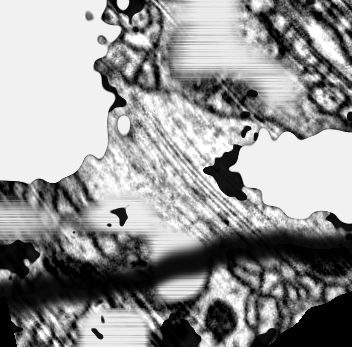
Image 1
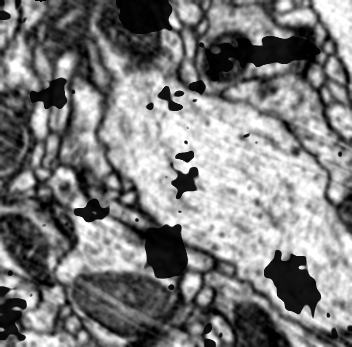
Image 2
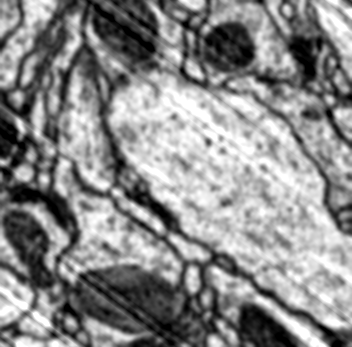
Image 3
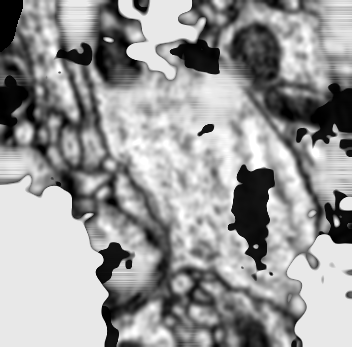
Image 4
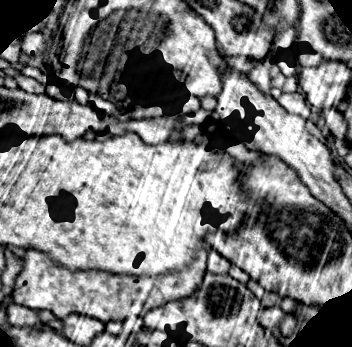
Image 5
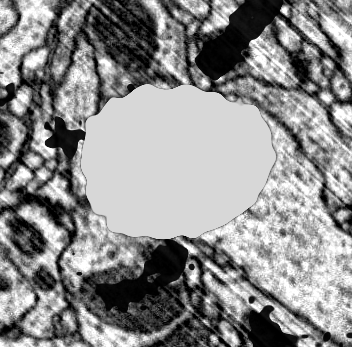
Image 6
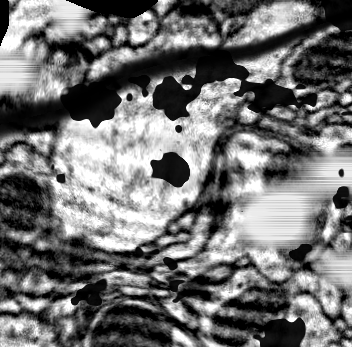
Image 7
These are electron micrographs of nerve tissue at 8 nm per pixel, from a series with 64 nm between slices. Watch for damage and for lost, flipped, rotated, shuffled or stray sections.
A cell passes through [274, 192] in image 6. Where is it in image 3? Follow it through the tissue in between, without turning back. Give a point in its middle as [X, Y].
[230, 174]

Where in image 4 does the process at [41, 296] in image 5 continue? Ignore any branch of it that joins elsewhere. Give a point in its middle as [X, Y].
[307, 121]

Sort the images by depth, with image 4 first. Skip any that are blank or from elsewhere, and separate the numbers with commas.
4, 1, 7, 2, 3, 6, 5

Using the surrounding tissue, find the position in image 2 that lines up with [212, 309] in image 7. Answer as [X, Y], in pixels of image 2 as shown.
[26, 212]

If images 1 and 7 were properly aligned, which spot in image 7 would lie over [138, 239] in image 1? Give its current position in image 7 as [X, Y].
[184, 228]

